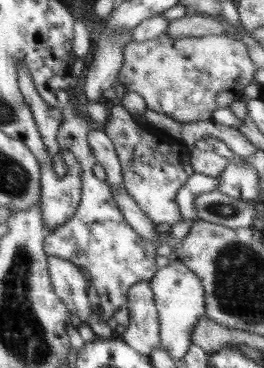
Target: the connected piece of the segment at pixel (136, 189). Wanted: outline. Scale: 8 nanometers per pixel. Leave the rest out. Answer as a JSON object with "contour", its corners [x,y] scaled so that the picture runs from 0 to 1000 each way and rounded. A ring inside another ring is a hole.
{"contour":[[[413,283],[409,296],[417,318],[405,321],[386,353],[424,383],[451,429],[466,511],[595,611],[621,603],[655,611],[689,601],[663,538],[674,516],[735,470],[720,435],[723,408],[667,383],[617,386],[583,353],[504,332],[504,321],[466,288]]]}

